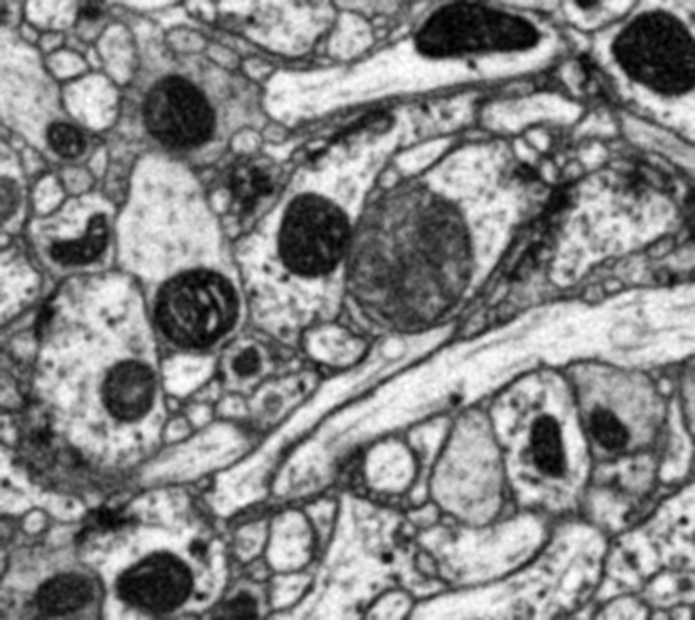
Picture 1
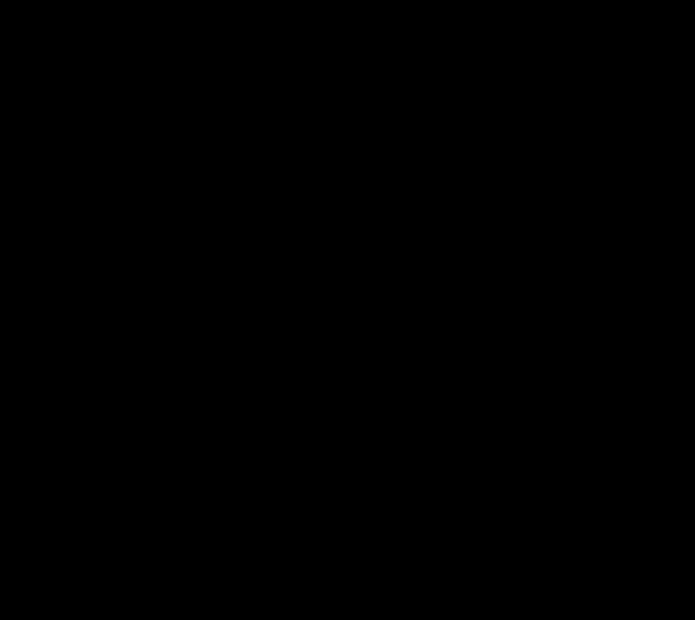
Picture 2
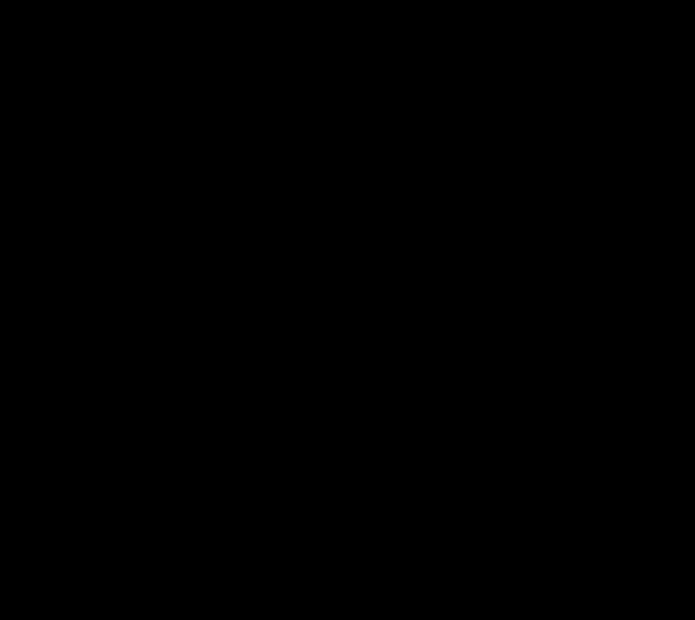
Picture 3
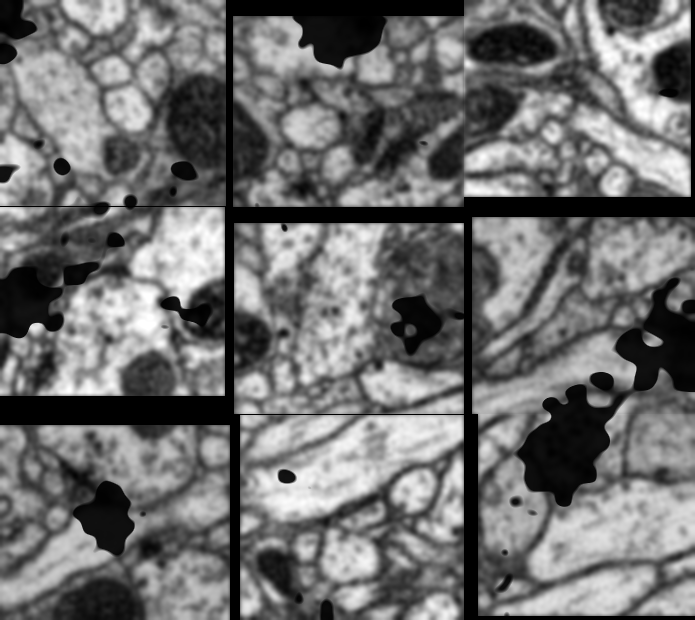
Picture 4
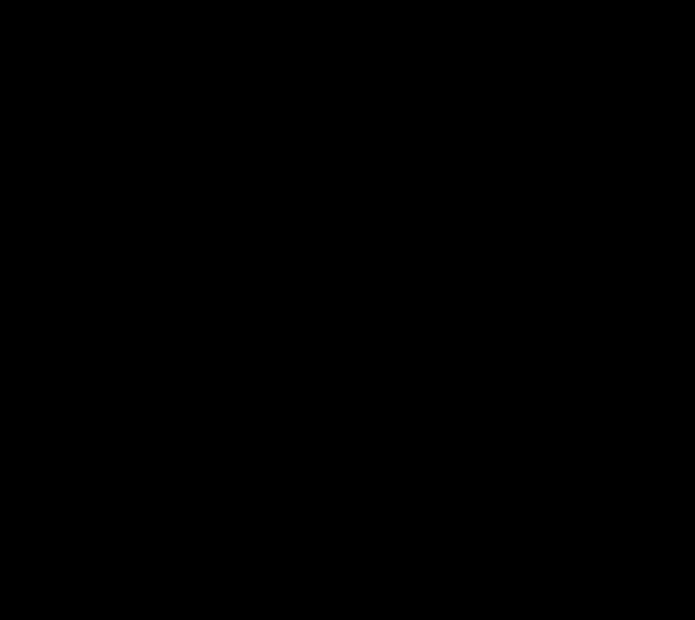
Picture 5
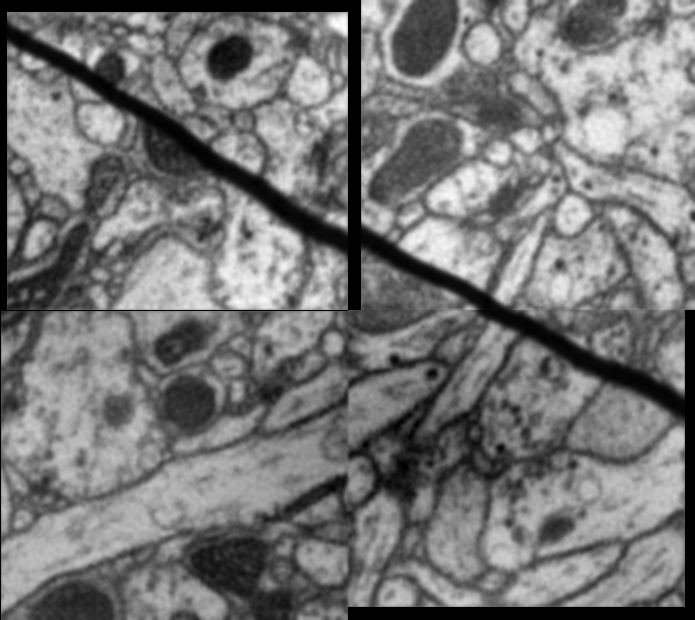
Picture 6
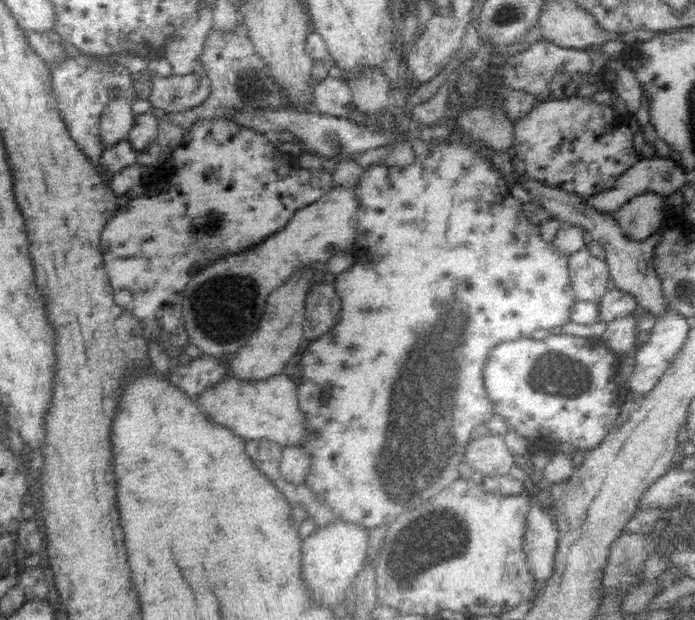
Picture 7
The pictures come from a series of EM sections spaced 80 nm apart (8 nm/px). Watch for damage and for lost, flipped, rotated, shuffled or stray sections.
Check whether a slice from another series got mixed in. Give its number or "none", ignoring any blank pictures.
7

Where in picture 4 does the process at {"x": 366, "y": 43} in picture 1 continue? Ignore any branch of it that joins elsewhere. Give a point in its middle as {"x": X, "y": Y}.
{"x": 376, "y": 67}

